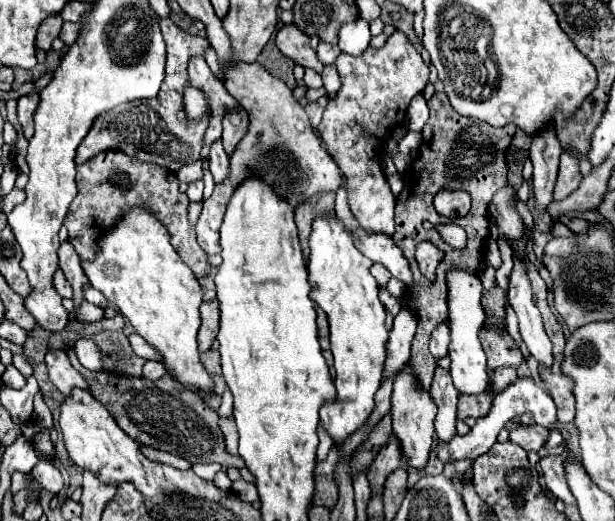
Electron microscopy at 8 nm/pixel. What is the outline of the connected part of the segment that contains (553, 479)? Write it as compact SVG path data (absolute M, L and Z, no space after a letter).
M563 453L559 457L545 457L545 459L541 459L541 469L543 469L543 475L545 475L547 489L557 499L561 499L563 503L573 505L575 499L573 499L573 493L569 491L569 487L565 483L565 471L563 471L565 457L567 457L567 453Z

